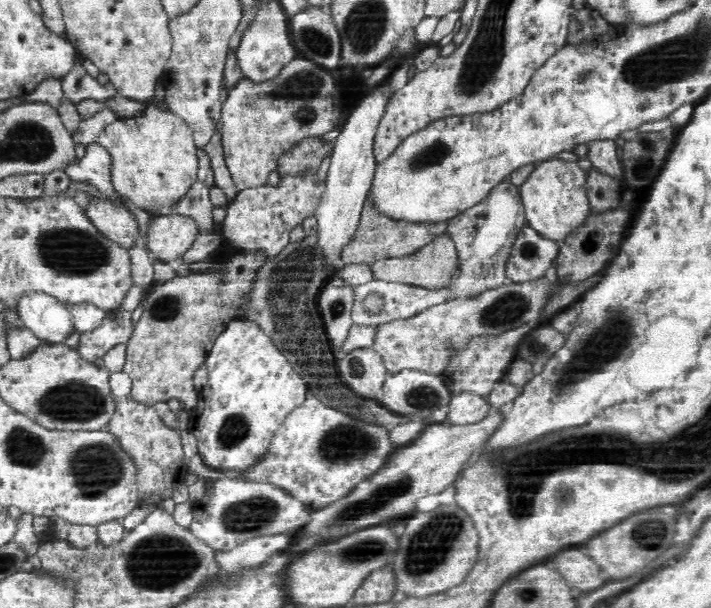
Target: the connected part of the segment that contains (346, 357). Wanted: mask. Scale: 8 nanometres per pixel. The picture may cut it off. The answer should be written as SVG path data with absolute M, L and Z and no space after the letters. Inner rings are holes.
M356 349L337 358L336 368L342 383L350 387L356 394L379 400L382 394L382 386L389 375L382 357L373 349Z

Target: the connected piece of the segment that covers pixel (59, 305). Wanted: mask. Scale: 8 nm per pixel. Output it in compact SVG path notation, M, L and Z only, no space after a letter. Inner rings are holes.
M26 293L20 298L16 312L18 312L22 326L32 330L32 333L45 344L64 343L64 340L76 331L67 306L48 293Z

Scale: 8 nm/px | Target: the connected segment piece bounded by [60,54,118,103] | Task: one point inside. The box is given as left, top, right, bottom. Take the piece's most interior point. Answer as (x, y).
(78, 85)

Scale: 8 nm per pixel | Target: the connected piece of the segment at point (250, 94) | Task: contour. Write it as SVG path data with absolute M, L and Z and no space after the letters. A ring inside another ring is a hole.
M298 56L284 65L278 76L254 82L250 79L242 79L234 88L226 94L221 106L220 131L222 131L222 151L230 176L238 190L253 189L264 186L268 182L268 175L278 168L278 160L286 150L290 150L297 142L300 144L304 138L310 136L322 136L336 128L338 112L334 108L332 90L334 90L334 78L315 62Z

